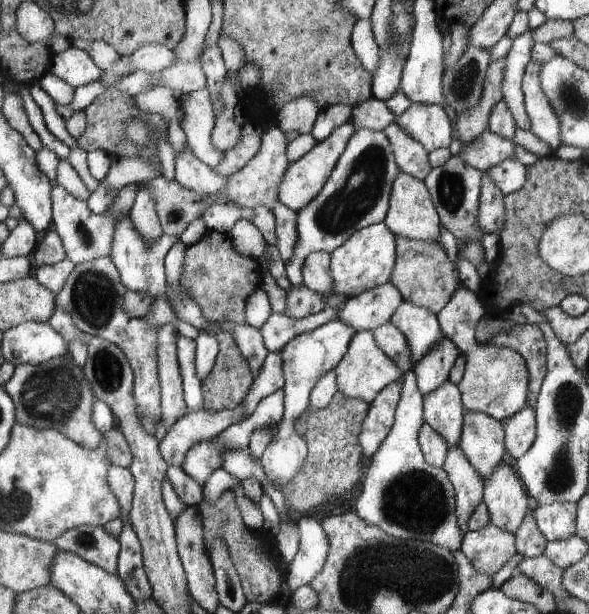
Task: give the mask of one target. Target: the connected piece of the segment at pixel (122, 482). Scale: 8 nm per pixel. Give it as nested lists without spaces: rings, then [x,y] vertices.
[[[111,465],[108,470],[108,485],[120,506],[119,518],[123,525],[130,524],[128,515],[134,499],[134,478],[128,468]]]

